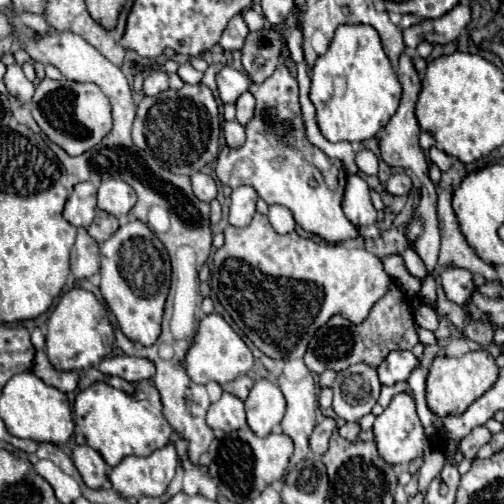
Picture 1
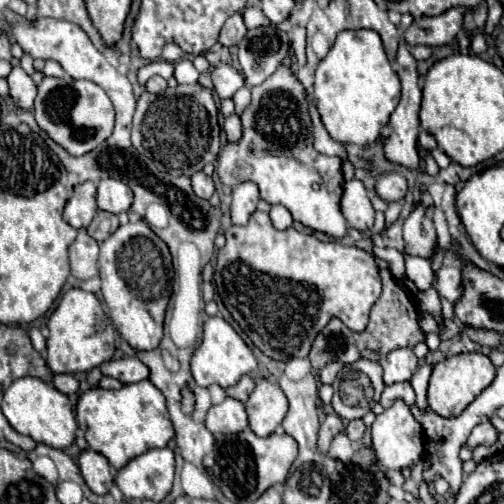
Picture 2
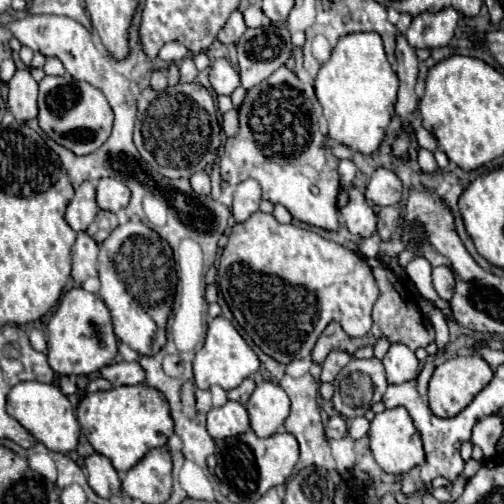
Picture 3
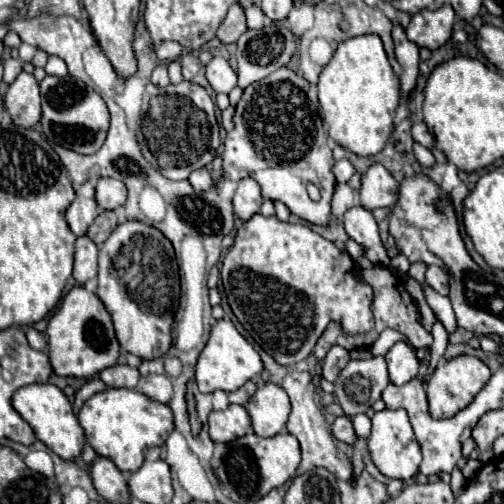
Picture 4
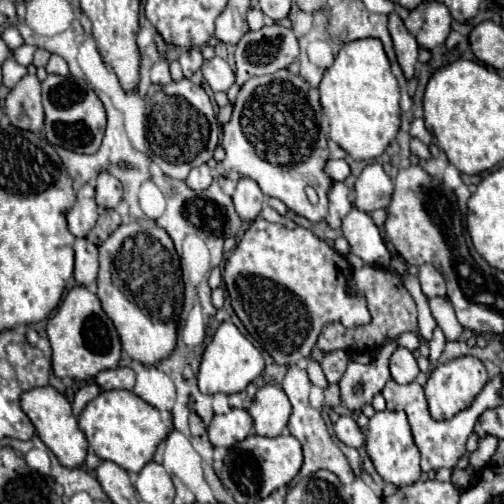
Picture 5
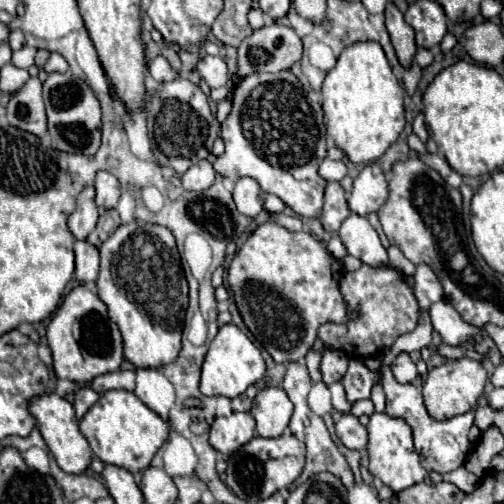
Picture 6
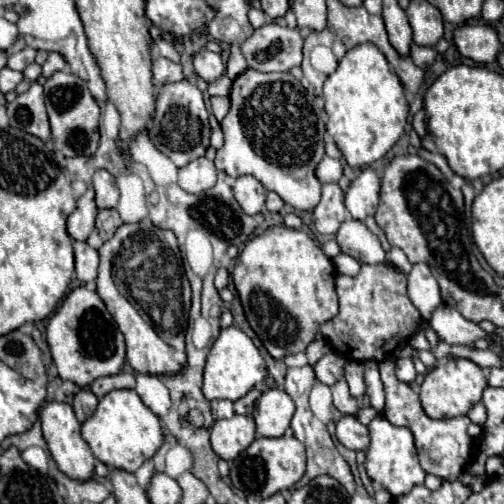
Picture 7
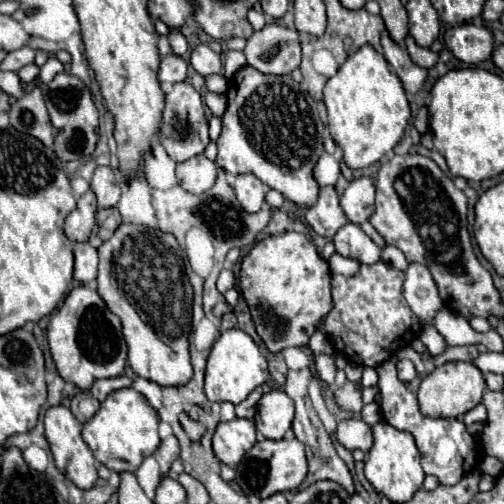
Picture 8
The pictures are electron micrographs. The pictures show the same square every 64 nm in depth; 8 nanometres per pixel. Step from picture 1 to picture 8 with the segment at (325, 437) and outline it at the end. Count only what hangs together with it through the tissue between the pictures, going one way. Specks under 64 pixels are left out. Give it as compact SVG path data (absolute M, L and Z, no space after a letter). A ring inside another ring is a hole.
M348 418L338 422L338 430L336 430L336 440L346 446L348 450L356 450L360 448L362 452L368 452L374 444L374 436L372 436L372 426L368 426L366 422L362 422L360 418Z

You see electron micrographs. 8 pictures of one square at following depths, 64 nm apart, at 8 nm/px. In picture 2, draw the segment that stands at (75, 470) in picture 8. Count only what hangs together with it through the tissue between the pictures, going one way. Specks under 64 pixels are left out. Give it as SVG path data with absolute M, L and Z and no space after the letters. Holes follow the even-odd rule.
M18 378L12 382L12 386L4 392L4 402L2 402L2 412L8 418L8 422L24 436L34 438L36 442L48 444L50 448L68 448L74 438L76 438L76 418L72 404L68 396L58 392L52 384L46 384L38 378Z

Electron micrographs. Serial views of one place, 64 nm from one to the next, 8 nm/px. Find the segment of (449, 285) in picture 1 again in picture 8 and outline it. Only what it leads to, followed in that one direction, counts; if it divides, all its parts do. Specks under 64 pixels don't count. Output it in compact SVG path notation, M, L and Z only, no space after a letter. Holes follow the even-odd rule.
M408 264L404 272L404 298L422 324L432 324L436 312L442 308L442 300L434 278L424 264Z

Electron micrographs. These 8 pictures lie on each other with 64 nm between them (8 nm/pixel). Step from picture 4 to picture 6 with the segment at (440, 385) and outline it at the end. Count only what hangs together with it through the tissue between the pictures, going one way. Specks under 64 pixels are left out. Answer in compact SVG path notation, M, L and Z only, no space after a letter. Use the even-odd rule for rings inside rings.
M472 358L444 362L442 366L432 368L424 380L424 386L422 386L424 406L426 406L428 414L436 420L446 420L446 418L454 418L458 414L470 412L478 406L478 400L484 392L486 382L488 382L488 376L486 376L484 366Z

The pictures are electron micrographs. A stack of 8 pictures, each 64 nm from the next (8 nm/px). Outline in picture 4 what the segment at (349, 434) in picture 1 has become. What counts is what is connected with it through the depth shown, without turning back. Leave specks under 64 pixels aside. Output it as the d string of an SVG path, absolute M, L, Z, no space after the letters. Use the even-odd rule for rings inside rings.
M358 414L352 418L352 424L354 424L354 430L360 438L366 438L370 434L370 418L366 414Z

